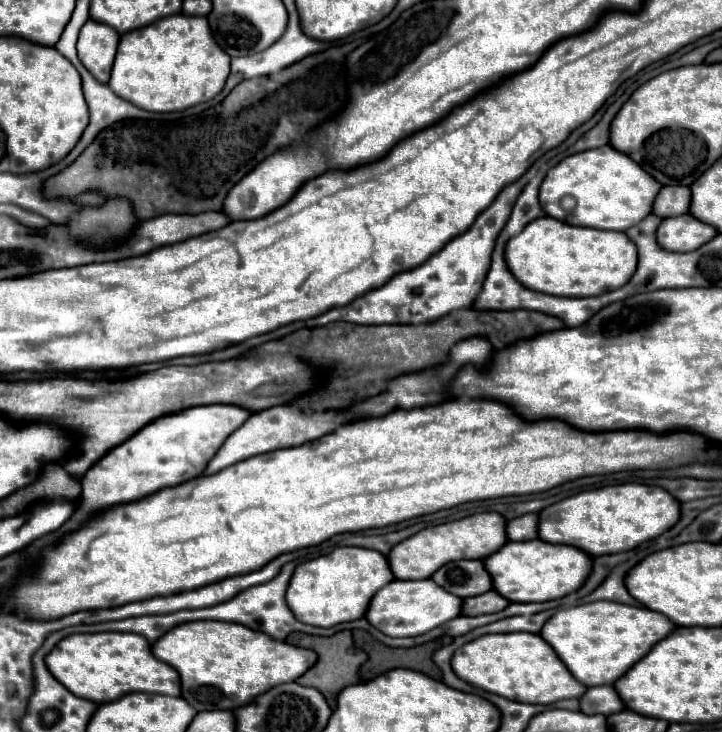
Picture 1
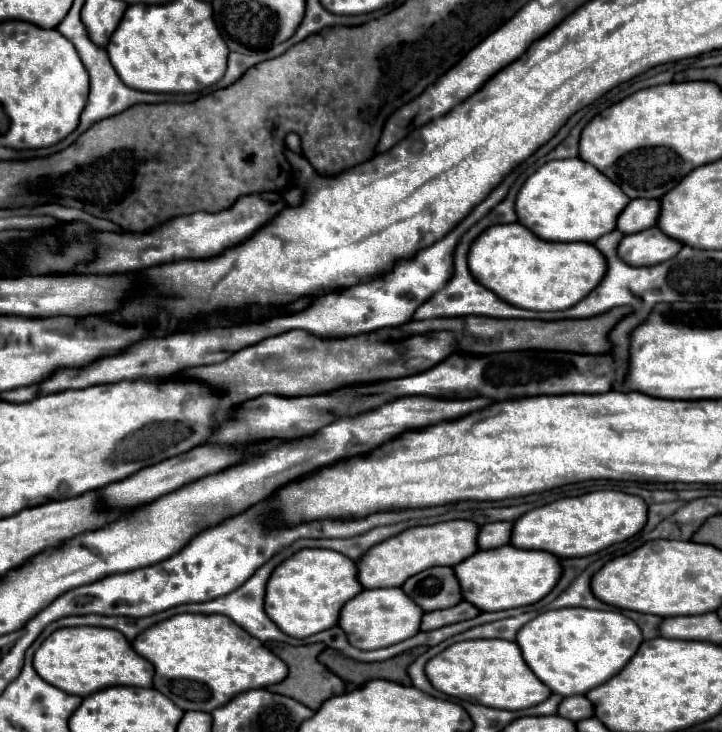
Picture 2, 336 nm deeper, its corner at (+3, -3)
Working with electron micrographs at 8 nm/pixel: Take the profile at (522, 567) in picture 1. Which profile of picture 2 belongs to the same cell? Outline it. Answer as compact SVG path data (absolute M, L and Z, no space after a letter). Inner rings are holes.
M508 544L494 550L478 550L474 556L458 564L454 572L460 580L464 600L468 600L482 612L496 612L528 606L542 600L558 584L562 576L562 564L550 552L520 550Z

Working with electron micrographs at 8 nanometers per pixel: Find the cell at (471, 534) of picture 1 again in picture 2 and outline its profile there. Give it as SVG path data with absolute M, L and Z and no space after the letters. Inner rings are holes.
M450 520L434 526L416 526L372 546L358 562L358 580L364 588L402 586L410 576L432 566L456 566L478 552L480 526L472 520Z

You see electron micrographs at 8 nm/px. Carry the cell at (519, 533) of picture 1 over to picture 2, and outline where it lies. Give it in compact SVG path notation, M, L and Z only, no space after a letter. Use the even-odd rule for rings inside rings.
M492 522L484 524L478 534L480 548L500 548L502 544L510 544L512 522Z

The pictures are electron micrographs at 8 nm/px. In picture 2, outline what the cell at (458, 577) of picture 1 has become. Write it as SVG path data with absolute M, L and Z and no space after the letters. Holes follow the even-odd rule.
M434 566L416 576L408 578L402 584L402 590L424 608L424 612L452 608L462 602L462 590L454 570L448 566Z

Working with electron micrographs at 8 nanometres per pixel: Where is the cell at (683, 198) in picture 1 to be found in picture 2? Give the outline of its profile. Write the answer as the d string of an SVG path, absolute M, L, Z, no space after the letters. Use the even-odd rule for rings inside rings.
M632 200L624 212L618 216L618 230L622 234L642 232L646 228L656 226L660 216L660 202L658 200Z

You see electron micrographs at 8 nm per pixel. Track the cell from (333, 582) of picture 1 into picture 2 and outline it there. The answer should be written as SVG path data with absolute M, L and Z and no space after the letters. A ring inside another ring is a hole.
M304 548L292 558L284 560L270 576L266 588L266 614L270 620L292 638L308 638L312 634L324 632L338 624L338 612L346 600L358 596L362 586L358 582L356 562L348 556L324 550L324 548Z

